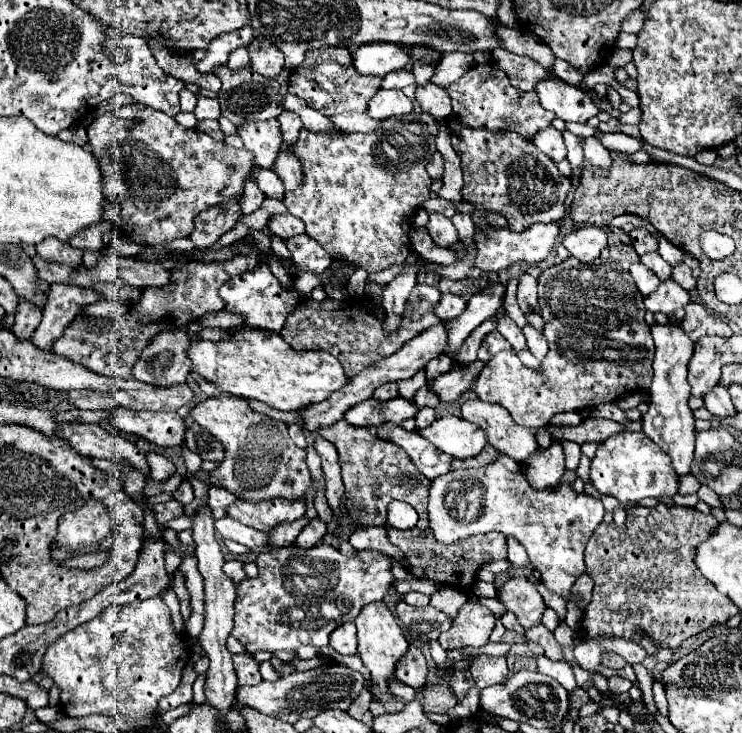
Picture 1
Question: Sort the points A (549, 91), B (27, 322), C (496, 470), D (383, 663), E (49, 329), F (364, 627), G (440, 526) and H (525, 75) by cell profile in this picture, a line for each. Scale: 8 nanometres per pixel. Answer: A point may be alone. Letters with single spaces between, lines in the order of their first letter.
A
B
C G
D F
E
H

